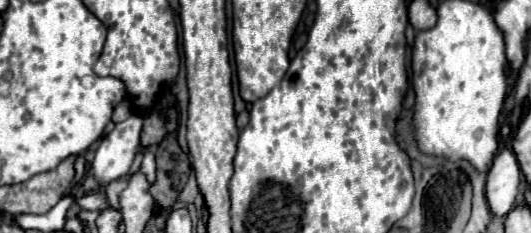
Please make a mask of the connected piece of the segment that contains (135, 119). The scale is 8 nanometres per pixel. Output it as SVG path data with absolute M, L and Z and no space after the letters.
M131 114L127 120L115 124L115 128L99 142L99 148L95 152L95 160L91 164L93 168L93 176L95 180L99 182L99 192L105 194L105 186L121 176L125 176L133 164L133 158L141 146L141 140L139 140L139 134L141 134L141 124L143 124L143 118L139 114Z

